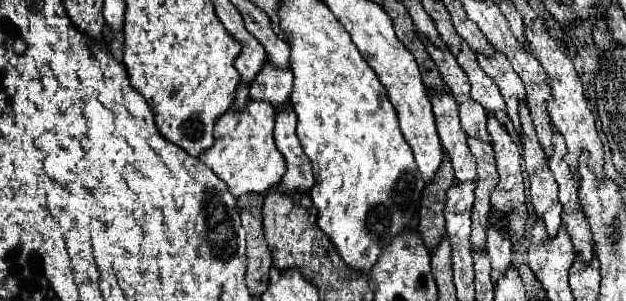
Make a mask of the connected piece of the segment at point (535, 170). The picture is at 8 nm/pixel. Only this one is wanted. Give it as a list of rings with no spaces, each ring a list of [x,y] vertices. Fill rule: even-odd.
[[[521,102],[519,106],[519,116],[521,116],[523,160],[525,160],[525,170],[529,174],[529,180],[531,180],[531,196],[533,196],[531,202],[535,206],[537,216],[543,218],[547,226],[547,234],[555,236],[561,226],[561,202],[557,198],[559,186],[553,178],[553,172],[547,166],[547,156],[535,136],[525,102]]]

